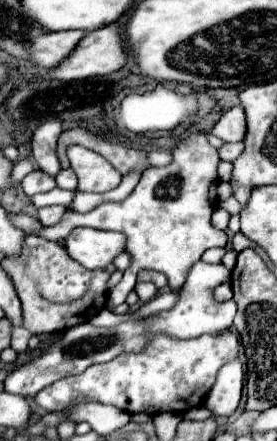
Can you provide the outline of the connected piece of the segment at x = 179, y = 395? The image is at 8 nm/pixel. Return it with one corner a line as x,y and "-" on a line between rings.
233,330
217,336
205,334
191,340
167,338
165,334
159,334
159,338
155,338
155,342
151,342
143,354
121,354
107,364
89,366
77,376
61,378
43,388
35,396
35,402
49,412
59,412
75,398
93,396
101,404
113,404
125,412
145,410
151,416
161,412
185,412
203,404
219,368
237,356
237,346
239,342

